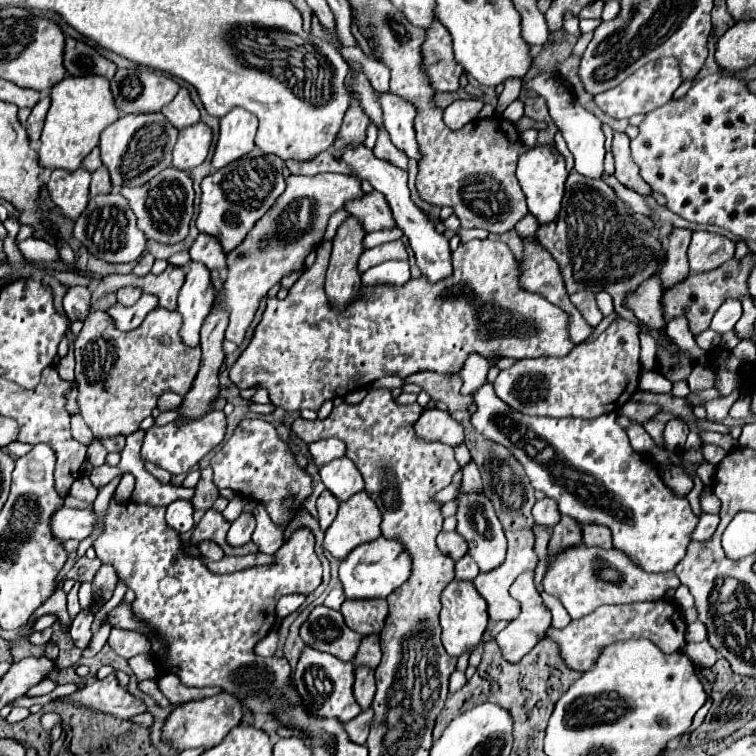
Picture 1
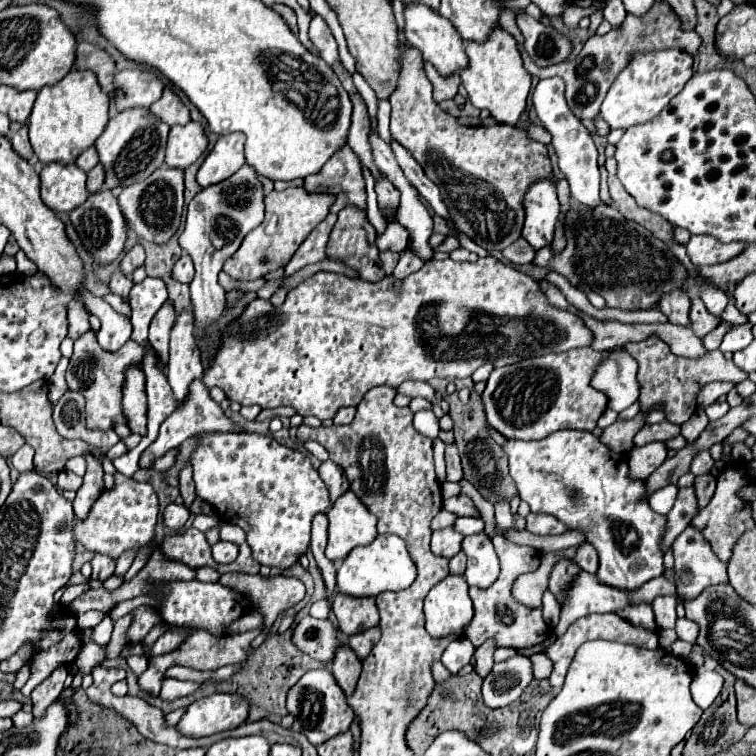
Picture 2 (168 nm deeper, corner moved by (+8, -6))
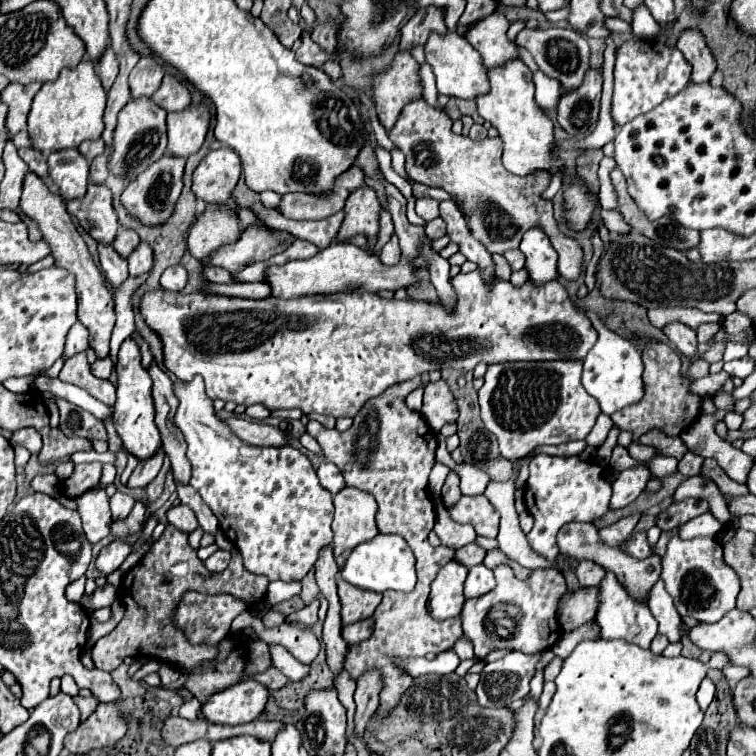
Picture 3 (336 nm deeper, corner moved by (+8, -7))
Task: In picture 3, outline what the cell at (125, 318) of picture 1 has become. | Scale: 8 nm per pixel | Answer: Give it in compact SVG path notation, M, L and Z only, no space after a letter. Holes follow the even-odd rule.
M98 358L98 360L92 364L92 374L94 374L96 378L108 380L108 378L110 378L110 372L112 372L112 360L110 360L110 358L106 358L106 360Z

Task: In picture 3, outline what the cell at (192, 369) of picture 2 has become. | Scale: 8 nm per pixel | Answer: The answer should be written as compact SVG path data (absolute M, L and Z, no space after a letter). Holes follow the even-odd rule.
M196 376L190 384L182 384L180 380L174 382L174 394L180 400L176 412L176 426L184 434L188 442L188 460L192 464L190 486L200 492L204 502L210 506L214 516L218 518L218 526L224 536L238 548L242 554L244 568L252 574L264 574L270 582L302 582L304 576L316 566L318 554L322 548L332 546L332 494L326 492L312 468L310 460L296 448L264 448L264 446L250 446L242 442L226 422L222 422L212 412L212 400L204 392L204 380Z

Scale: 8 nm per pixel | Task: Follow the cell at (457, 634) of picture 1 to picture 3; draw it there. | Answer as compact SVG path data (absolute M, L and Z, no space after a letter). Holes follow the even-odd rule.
M450 560L432 582L432 592L428 600L430 614L436 620L454 618L462 612L464 604L464 580L468 576L468 568L456 560Z

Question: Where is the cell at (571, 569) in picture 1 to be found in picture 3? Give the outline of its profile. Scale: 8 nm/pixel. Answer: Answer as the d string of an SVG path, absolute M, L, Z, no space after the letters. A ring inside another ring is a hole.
M672 536L668 540L668 552L664 556L660 578L674 598L674 606L680 616L692 616L700 622L718 622L736 606L736 596L740 592L738 574L734 574L728 564L722 564L722 548L708 536L700 536L694 540Z

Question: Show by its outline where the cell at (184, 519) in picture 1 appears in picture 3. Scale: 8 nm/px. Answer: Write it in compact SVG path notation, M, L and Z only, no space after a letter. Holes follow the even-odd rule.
M178 504L178 506L170 508L166 518L168 518L168 522L172 526L176 526L178 530L182 530L186 534L190 534L190 532L194 532L198 528L198 520L196 520L194 512L186 504Z

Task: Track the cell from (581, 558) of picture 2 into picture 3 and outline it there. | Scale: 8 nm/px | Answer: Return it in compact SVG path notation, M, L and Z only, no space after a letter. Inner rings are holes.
M580 562L576 572L578 572L578 580L580 580L582 588L594 588L606 576L604 570L598 568L598 564L590 564L590 562Z

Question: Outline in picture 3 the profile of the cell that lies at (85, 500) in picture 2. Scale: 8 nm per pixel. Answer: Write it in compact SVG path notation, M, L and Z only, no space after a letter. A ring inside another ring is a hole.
M90 490L88 494L82 494L78 500L78 514L82 516L86 538L96 544L104 536L110 534L112 514L108 506L108 496L104 490Z

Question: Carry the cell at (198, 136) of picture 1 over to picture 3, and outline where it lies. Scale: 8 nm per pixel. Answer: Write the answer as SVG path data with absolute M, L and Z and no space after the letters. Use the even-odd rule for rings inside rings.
M190 104L182 112L168 114L168 152L190 156L200 150L210 126L210 110L204 104Z

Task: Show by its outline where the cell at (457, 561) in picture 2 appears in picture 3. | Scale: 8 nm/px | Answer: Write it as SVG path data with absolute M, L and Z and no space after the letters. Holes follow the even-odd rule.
M476 542L466 544L464 548L456 550L456 560L462 562L466 568L472 568L472 566L476 566L476 564L482 564L484 556L486 556L486 550L480 548Z

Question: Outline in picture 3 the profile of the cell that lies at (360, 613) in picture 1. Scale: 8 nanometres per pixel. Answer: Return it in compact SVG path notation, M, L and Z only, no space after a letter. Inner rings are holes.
M338 580L338 596L342 602L342 624L370 618L382 600L382 594L356 588L346 580Z

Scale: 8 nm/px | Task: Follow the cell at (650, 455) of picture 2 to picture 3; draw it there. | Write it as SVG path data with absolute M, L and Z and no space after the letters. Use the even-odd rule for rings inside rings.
M636 466L620 472L618 480L612 484L610 510L620 510L634 502L650 480L650 470L646 466Z

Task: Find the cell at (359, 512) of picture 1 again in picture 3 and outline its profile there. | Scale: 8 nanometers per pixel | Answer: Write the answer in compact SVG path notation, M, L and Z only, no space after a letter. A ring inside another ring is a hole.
M342 488L334 496L334 506L334 556L340 556L342 552L352 550L378 534L374 522L378 508L376 500L370 494L358 488Z

